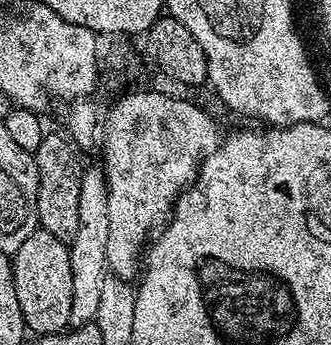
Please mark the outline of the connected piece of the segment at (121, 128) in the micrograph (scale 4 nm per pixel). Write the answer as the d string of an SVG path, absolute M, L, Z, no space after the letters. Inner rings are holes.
M151 91L130 93L111 107L110 114L106 117L106 130L102 133L100 162L108 193L111 231L108 234L107 263L111 274L129 283L139 276L144 246L151 240L152 234L161 230L169 221L174 212L174 202L178 200L182 190L197 178L198 166L202 164L202 160L219 148L218 125L219 122L208 116L202 106L193 100L168 98L167 95Z

